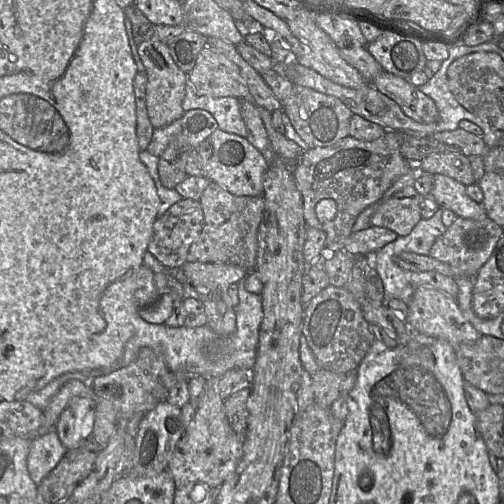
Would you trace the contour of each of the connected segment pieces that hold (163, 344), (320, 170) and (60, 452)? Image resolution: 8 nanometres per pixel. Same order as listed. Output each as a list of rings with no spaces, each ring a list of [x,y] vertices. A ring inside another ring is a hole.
[[[244,279],[237,284],[239,303],[234,307],[236,330],[232,335],[219,335],[208,325],[194,328],[183,325],[174,328],[165,324],[149,324],[137,314],[133,314],[131,323],[134,327],[134,335],[126,343],[121,357],[108,369],[112,371],[130,364],[136,358],[140,348],[150,347],[160,350],[169,370],[181,376],[201,376],[205,379],[214,379],[234,368],[251,372],[256,361],[259,328],[263,319],[262,299],[260,295],[246,290]]]
[[[386,130],[380,138],[373,141],[361,141],[349,135],[329,147],[308,148],[299,163],[293,167],[293,177],[303,199],[305,223],[307,227],[321,229],[326,234],[324,254],[343,250],[358,215],[378,201],[396,180],[415,167],[400,152],[400,135],[397,131]],[[322,199],[333,199],[337,205],[336,216],[326,223],[319,222],[315,213],[315,206]]]
[[[55,430],[32,440],[27,456],[27,469],[32,481],[39,485],[59,463],[67,449]]]

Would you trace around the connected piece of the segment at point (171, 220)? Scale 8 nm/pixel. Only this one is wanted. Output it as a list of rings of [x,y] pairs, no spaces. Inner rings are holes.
[[[182,198],[174,203],[153,224],[153,234],[147,247],[165,268],[181,268],[186,260],[192,243],[199,237],[203,227],[203,211],[199,200]]]

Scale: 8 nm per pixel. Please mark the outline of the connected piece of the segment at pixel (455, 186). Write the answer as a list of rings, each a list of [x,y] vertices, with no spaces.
[[[435,174],[430,195],[439,208],[449,209],[457,217],[473,220],[488,217],[482,203],[473,201],[466,193],[466,186],[451,177]]]

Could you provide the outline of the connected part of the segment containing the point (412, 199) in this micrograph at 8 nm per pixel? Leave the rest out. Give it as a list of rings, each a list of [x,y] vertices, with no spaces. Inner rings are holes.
[[[407,186],[393,194],[371,216],[370,225],[387,228],[398,236],[408,235],[422,219],[421,195],[413,186]]]

